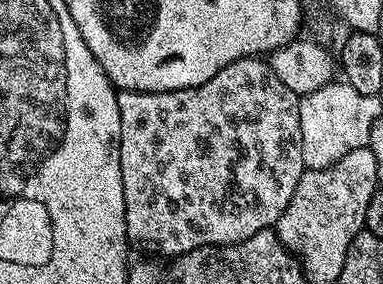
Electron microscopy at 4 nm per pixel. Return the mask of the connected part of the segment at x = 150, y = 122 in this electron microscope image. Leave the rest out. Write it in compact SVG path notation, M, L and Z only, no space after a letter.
M263 57L240 58L231 62L229 66L210 76L206 84L166 92L120 90L116 99L120 117L120 167L126 204L124 215L129 243L149 242L150 245L172 254L171 256L179 256L203 246L229 246L263 230L271 230L282 216L282 212L286 212L286 204L290 204L290 196L294 196L294 188L298 188L298 180L302 180L306 169L302 160L301 95L290 92L290 88L286 88L286 84L282 84L282 80L274 76L271 65Z

